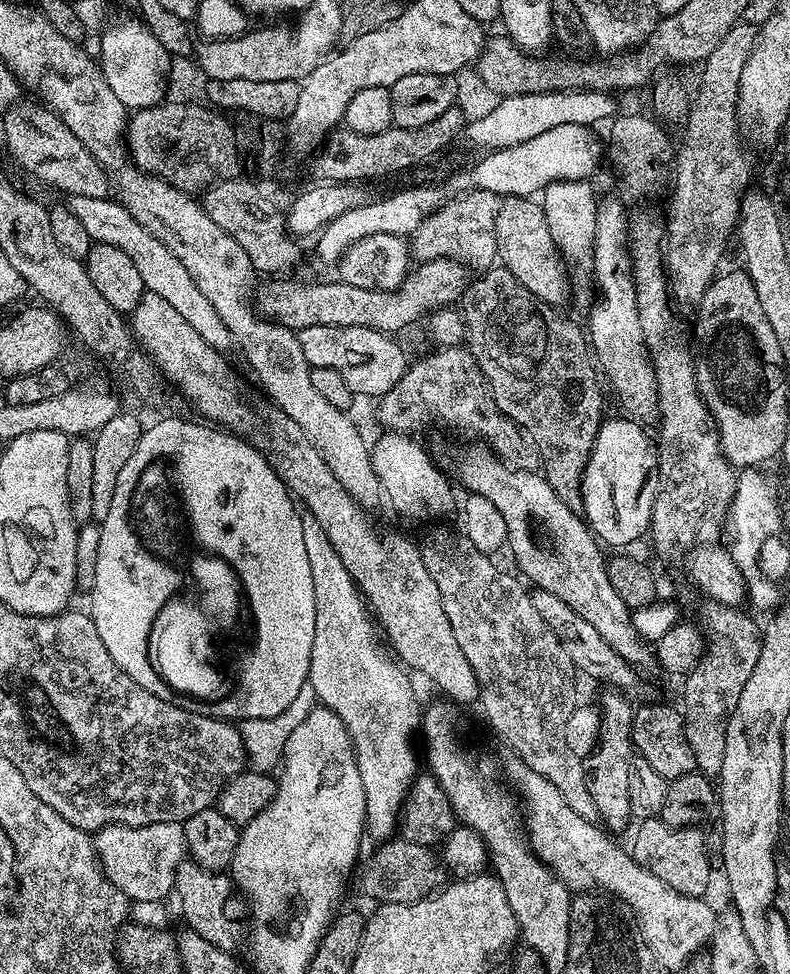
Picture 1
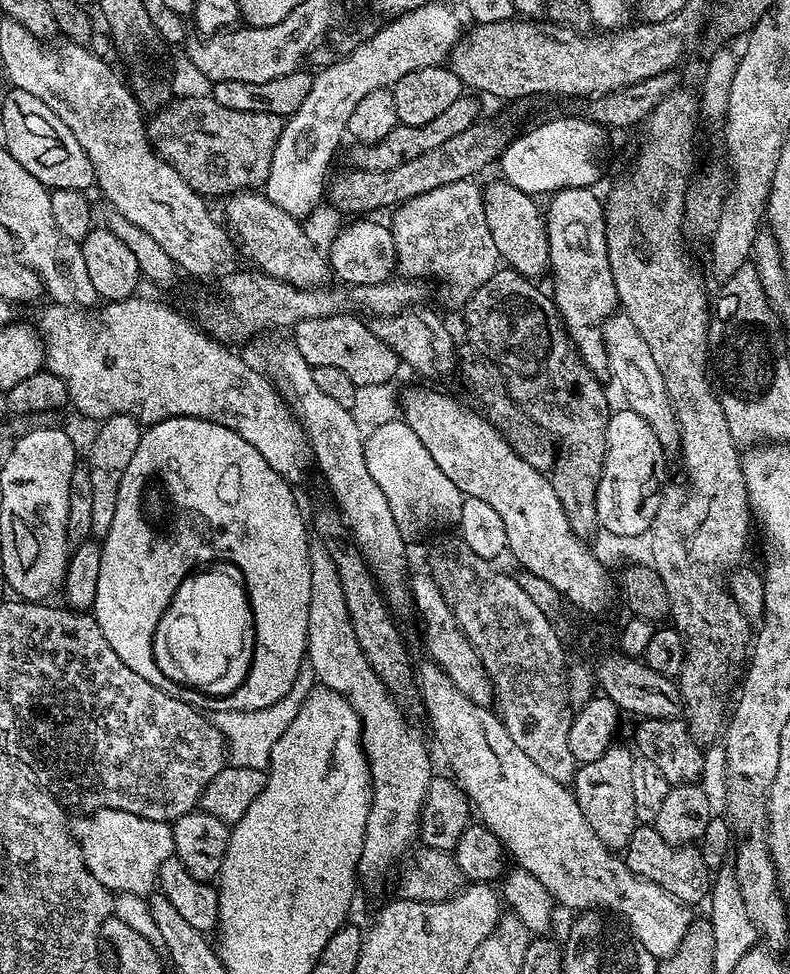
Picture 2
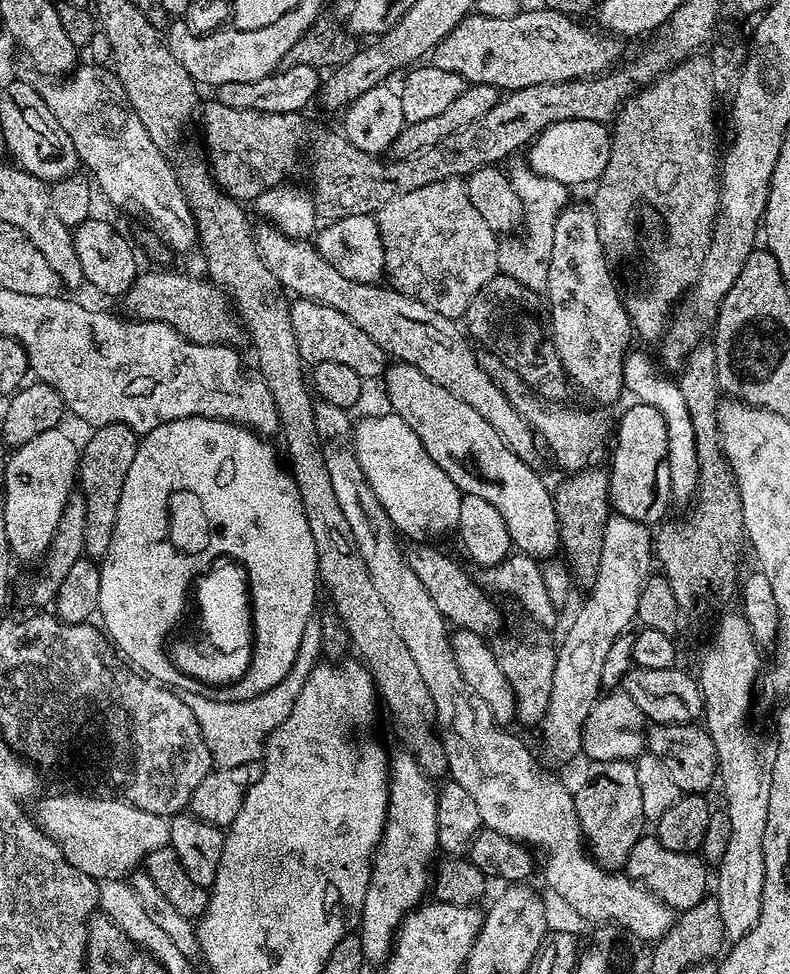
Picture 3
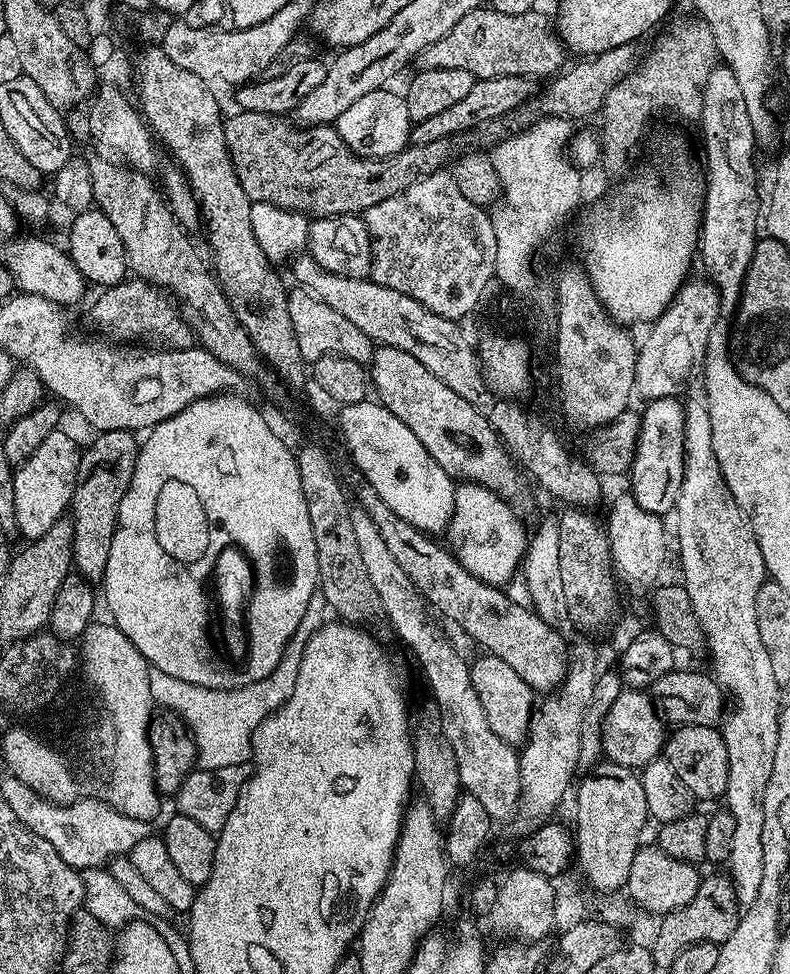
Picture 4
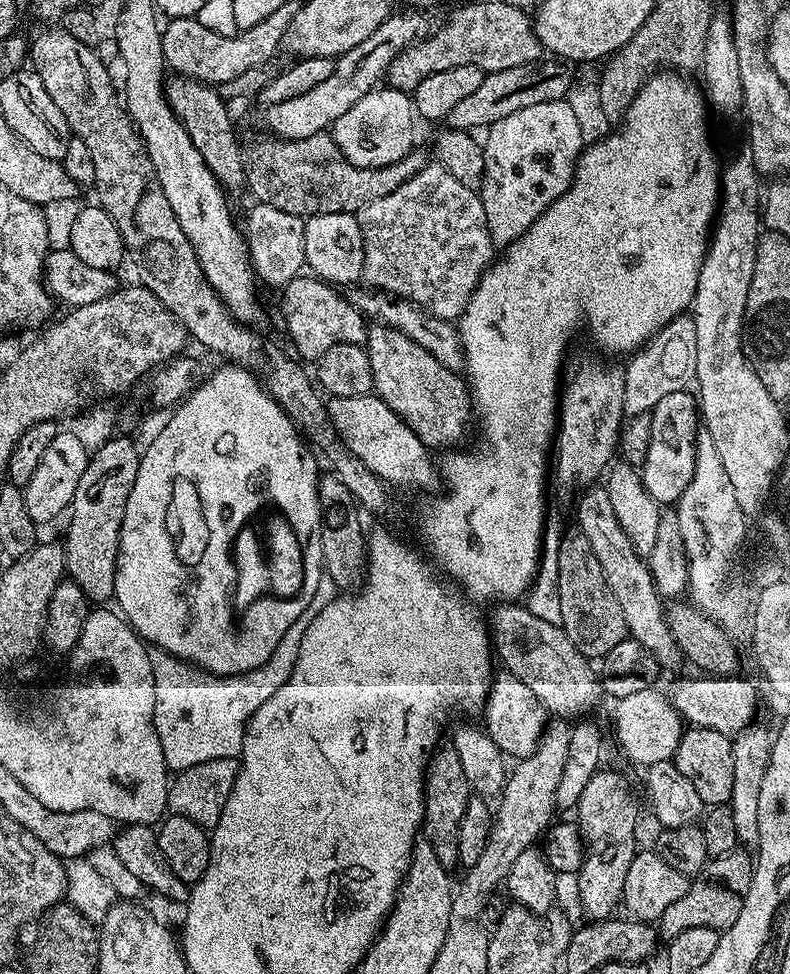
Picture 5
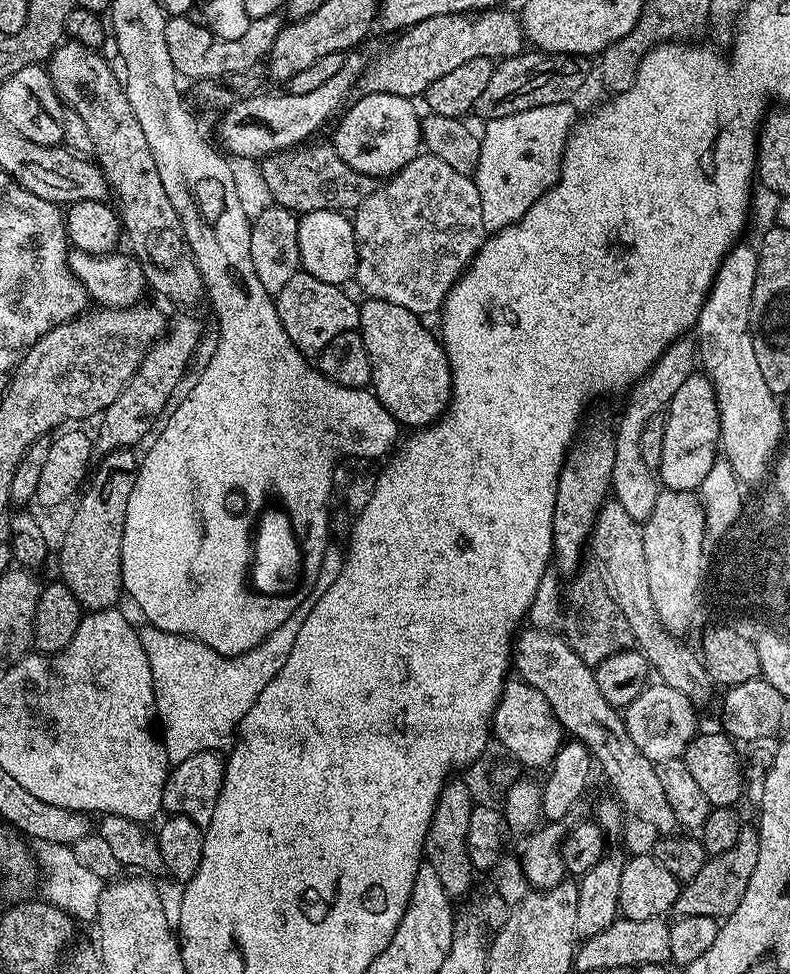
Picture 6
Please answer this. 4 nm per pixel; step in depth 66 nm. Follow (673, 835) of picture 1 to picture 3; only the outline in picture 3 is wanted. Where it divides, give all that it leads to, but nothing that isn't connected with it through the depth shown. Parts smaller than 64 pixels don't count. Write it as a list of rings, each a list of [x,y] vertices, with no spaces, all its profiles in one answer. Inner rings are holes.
[[[645,834],[638,842],[634,842],[634,850],[630,850],[626,865],[626,875],[677,913],[690,910],[690,906],[698,906],[698,902],[705,900],[710,892],[710,868],[701,857],[695,852],[666,850],[666,846],[662,846],[662,842],[652,834]]]

